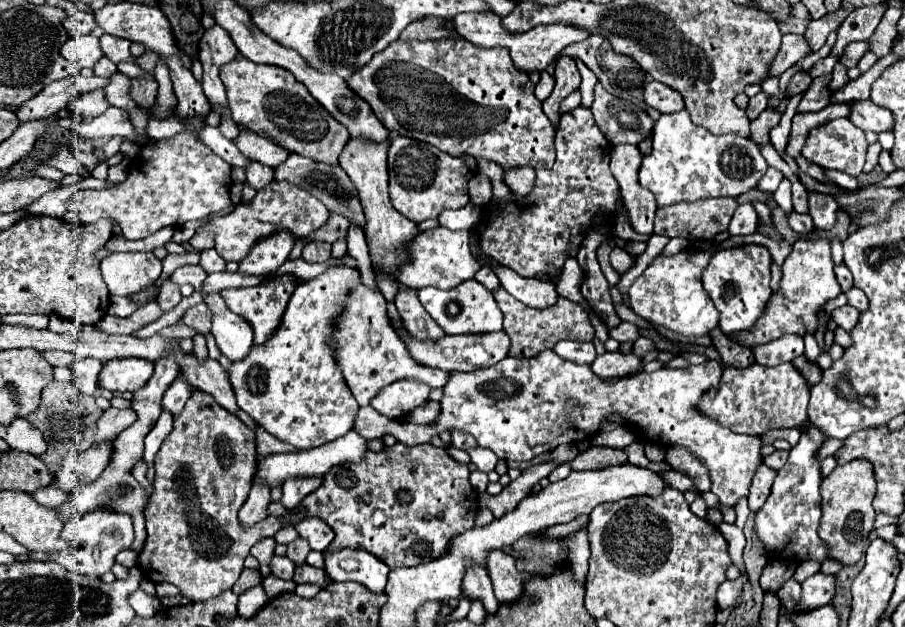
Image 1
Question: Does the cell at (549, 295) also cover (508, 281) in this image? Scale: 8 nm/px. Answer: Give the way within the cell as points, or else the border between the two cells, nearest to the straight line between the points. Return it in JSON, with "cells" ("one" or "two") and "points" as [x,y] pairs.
{"cells":"one","points":[[513,291]]}

